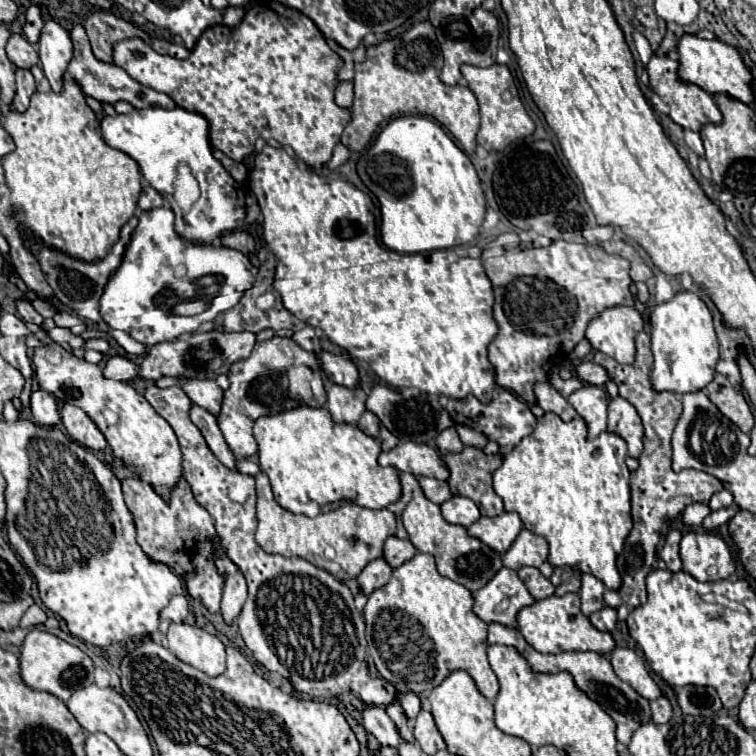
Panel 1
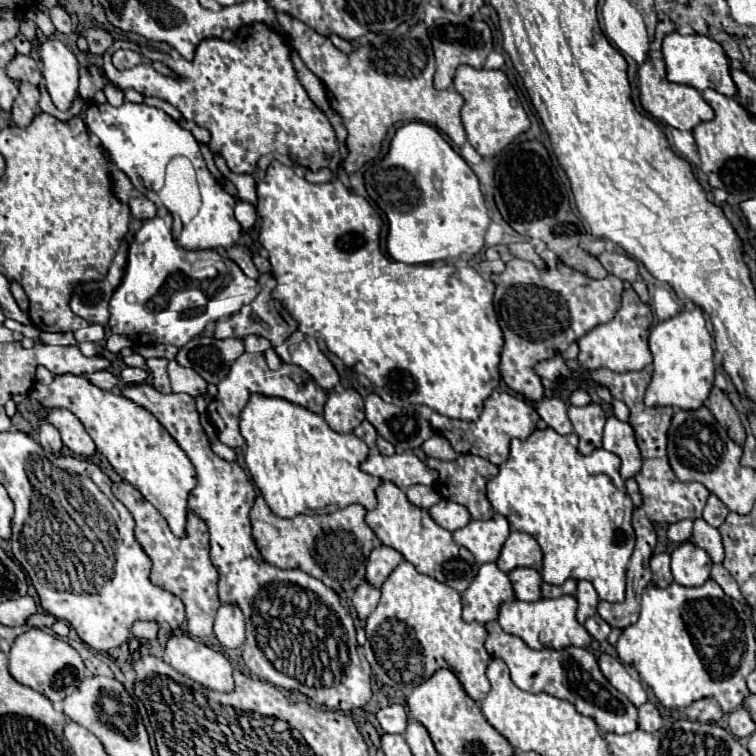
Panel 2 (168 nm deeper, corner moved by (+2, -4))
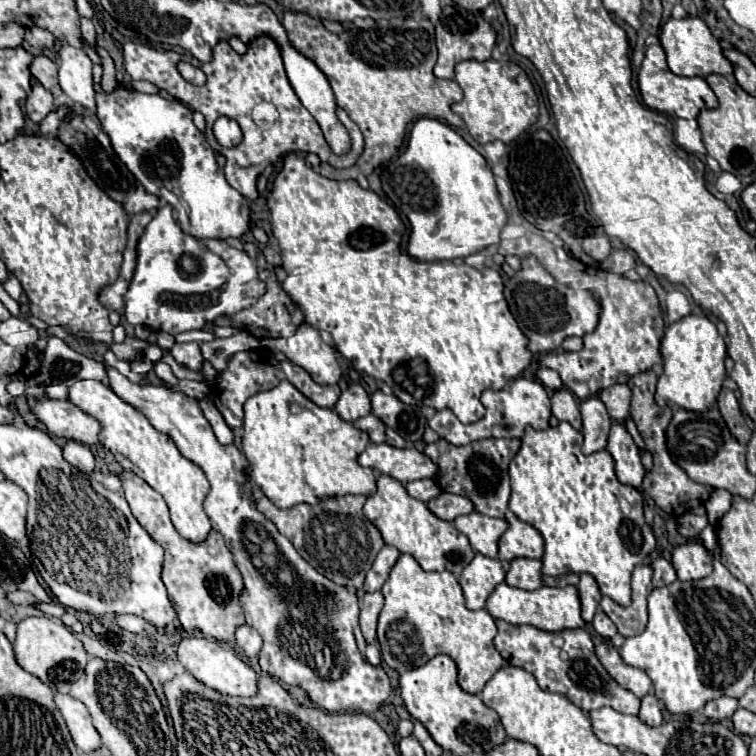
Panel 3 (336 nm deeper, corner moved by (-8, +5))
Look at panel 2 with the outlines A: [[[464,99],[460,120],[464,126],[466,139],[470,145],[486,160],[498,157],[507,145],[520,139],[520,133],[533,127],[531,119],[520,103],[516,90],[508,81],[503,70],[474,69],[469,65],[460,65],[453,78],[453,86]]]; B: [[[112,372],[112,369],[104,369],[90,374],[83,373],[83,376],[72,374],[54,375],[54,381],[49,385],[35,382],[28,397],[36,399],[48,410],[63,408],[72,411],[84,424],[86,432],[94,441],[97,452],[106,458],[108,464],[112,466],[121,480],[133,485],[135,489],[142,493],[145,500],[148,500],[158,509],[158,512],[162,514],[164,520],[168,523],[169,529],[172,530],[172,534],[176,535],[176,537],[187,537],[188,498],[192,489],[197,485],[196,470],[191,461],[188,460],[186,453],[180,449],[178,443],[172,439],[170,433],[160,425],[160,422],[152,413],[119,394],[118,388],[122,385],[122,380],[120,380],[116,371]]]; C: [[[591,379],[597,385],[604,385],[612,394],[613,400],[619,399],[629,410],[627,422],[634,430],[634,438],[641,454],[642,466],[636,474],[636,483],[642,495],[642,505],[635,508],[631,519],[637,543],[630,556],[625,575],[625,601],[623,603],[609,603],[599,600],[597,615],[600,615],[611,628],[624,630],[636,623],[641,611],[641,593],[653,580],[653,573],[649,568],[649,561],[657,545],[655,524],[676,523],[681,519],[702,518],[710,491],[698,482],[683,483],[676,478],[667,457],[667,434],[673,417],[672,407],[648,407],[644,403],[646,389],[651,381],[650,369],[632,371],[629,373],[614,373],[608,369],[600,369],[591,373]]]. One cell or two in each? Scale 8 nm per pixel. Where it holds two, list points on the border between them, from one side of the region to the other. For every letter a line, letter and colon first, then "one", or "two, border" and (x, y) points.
A: one
B: two, border (83, 377), (103, 390), (117, 391)
C: one

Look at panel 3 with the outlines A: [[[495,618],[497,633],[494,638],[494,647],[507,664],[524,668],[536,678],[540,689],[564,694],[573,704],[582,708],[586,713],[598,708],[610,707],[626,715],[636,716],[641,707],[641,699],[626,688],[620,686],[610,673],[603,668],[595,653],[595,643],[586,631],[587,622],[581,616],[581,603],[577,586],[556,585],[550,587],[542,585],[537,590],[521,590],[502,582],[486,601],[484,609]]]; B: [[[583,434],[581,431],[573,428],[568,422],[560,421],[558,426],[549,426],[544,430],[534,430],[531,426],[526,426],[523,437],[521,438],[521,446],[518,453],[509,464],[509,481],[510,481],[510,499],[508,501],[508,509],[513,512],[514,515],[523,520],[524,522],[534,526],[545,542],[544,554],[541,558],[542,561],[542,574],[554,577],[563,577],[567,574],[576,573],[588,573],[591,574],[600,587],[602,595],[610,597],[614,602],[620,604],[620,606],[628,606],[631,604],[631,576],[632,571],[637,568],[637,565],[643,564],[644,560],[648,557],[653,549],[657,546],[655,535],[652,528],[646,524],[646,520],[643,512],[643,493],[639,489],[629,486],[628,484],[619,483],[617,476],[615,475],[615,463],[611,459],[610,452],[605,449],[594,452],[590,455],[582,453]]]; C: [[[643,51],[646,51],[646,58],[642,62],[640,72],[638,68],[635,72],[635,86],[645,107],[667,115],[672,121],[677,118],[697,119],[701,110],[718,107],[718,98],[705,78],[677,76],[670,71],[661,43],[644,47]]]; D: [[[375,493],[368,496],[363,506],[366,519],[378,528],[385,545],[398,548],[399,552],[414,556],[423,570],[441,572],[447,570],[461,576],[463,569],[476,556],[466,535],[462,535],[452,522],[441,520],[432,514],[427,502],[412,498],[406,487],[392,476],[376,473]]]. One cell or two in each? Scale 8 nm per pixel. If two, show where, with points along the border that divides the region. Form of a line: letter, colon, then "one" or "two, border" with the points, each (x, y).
A: two, border (495, 619), (533, 625), (545, 631), (577, 627), (585, 629)
B: one
C: one
D: one

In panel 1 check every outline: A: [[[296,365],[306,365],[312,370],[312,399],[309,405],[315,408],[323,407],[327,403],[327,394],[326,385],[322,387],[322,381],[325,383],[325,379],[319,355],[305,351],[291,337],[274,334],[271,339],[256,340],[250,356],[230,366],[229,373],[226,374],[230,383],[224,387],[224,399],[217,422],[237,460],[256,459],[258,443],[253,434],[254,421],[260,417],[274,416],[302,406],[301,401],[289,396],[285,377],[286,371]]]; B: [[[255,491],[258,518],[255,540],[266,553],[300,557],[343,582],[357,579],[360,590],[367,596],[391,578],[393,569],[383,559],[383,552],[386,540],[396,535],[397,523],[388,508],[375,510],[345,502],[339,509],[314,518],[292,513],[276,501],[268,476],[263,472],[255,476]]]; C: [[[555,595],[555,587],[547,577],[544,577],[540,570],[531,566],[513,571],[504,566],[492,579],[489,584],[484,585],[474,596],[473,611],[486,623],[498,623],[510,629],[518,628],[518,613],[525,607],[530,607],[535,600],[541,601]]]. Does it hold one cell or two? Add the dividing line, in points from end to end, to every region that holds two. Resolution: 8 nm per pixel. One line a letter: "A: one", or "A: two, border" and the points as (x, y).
A: one
B: two, border (382, 557), (373, 558), (360, 571), (357, 578)
C: two, border (517, 571), (517, 576), (534, 600)

